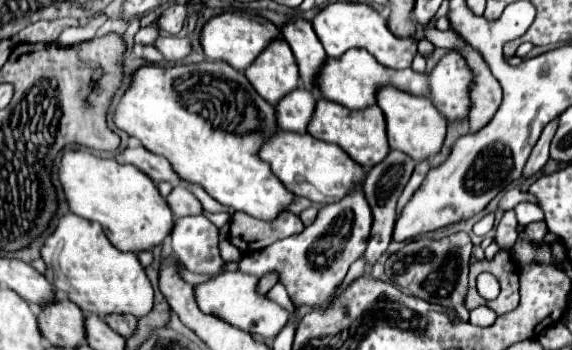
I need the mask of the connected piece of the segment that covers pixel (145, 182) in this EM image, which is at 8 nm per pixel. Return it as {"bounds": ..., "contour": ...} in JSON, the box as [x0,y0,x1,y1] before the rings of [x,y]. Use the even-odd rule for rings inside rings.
{"bounds":[59,150,175,254],"contour":[[[69,150],[63,154],[61,168],[59,168],[59,180],[63,184],[71,212],[85,220],[99,222],[103,226],[107,238],[111,240],[111,244],[123,252],[139,254],[145,250],[153,250],[169,236],[169,232],[173,228],[173,222],[175,222],[173,210],[169,208],[167,200],[159,194],[157,184],[153,180],[149,180],[149,176],[145,176],[145,172],[141,172],[139,168],[123,166],[115,158],[99,158],[85,150],[77,150],[77,152]]]}

